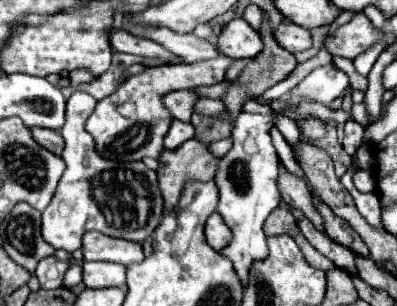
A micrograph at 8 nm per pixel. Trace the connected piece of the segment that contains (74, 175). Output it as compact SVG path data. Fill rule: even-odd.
M75 92L67 100L67 122L61 128L65 138L63 160L67 164L53 200L41 214L41 234L47 244L63 250L79 250L81 236L87 230L97 228L99 232L123 238L131 242L145 242L153 236L163 218L163 196L157 184L157 172L149 170L143 162L115 162L107 160L95 150L93 136L85 132L85 120L93 112L95 98L85 92ZM97 192L97 204L95 204Z

